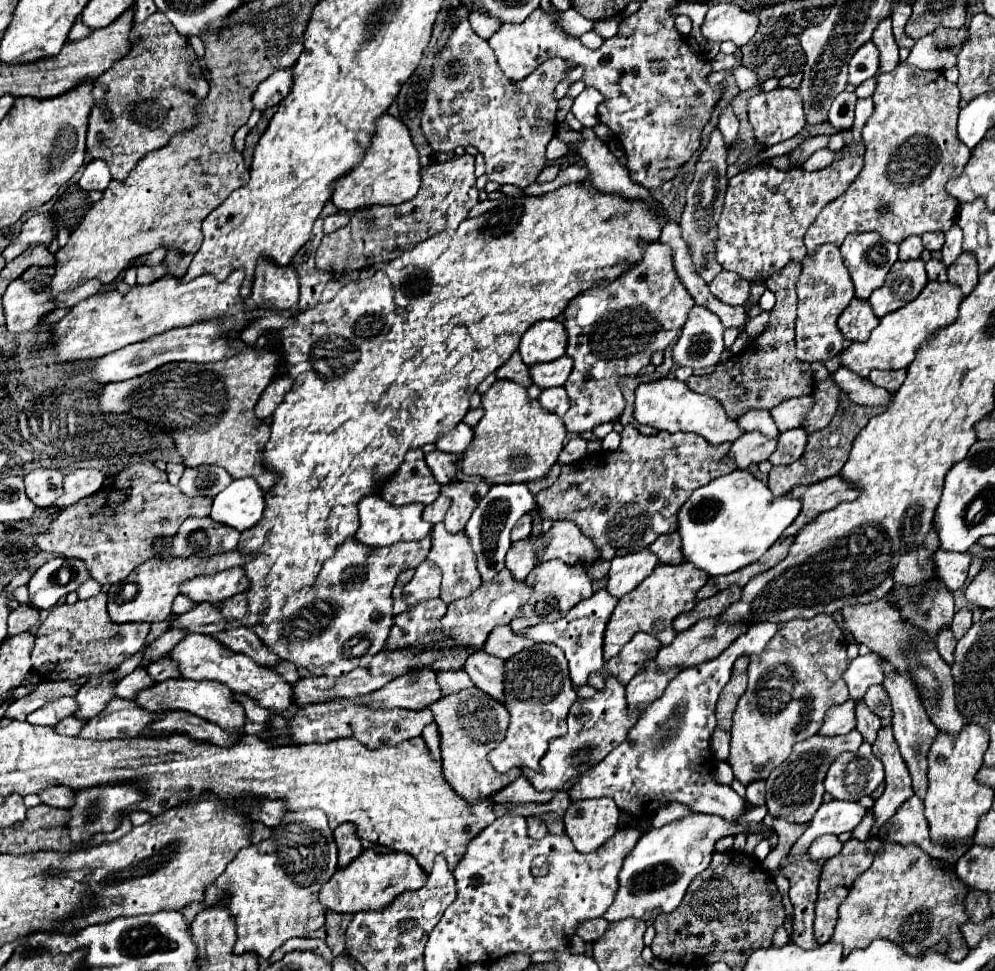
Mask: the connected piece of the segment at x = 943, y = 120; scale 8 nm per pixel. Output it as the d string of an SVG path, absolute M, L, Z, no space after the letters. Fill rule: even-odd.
M900 62L892 72L876 74L876 90L872 94L874 114L864 126L864 168L850 188L826 204L818 218L812 222L804 236L808 254L812 256L818 246L830 242L840 246L844 238L852 232L878 232L884 240L900 244L910 234L922 236L924 232L946 232L954 224L958 212L958 200L950 196L944 186L948 180L958 178L964 172L964 166L970 158L970 148L958 140L956 120L958 120L958 102L960 92L956 84L950 84L938 70L920 70L908 62Z

